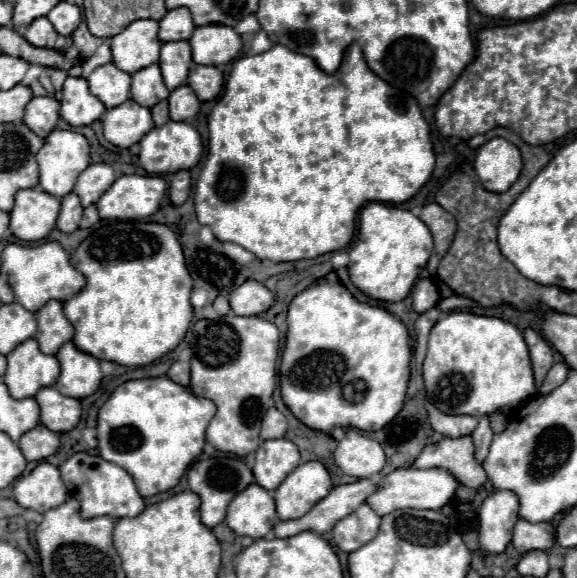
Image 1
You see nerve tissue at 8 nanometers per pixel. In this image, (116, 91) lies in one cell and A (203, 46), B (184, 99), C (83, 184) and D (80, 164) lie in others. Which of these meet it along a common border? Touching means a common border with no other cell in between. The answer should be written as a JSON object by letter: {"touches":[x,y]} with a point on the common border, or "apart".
{"A":"apart","B":"apart","C":"apart","D":"apart"}

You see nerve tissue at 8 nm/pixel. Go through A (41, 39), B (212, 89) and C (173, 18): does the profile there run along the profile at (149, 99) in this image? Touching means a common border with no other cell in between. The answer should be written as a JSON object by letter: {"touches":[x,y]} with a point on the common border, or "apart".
{"A":"apart","B":"apart","C":"apart"}

